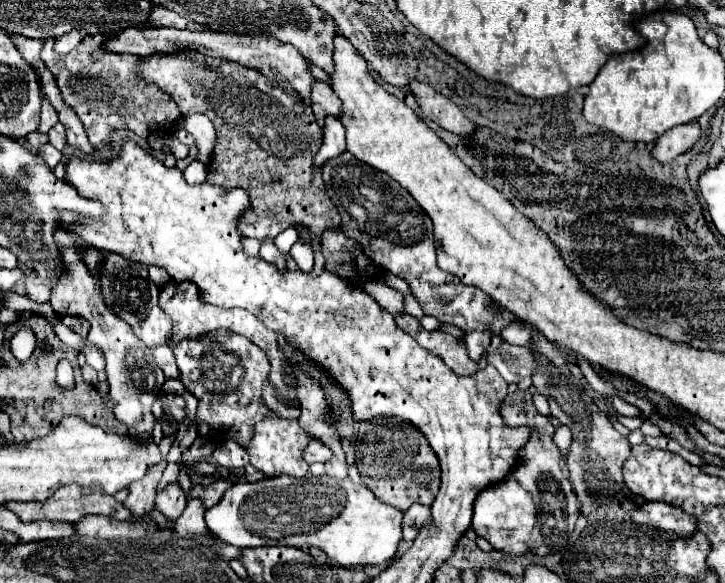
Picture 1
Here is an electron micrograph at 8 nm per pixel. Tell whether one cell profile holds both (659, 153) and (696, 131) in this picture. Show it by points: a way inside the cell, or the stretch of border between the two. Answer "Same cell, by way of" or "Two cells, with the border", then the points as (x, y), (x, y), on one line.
Same cell, by way of (669, 154)

